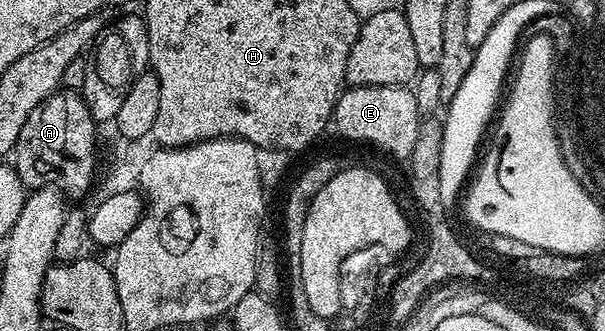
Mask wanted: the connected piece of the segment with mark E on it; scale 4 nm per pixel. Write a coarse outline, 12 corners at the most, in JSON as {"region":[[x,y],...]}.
{"region":[[408,85],[354,86],[332,125],[414,157],[422,115]]}

